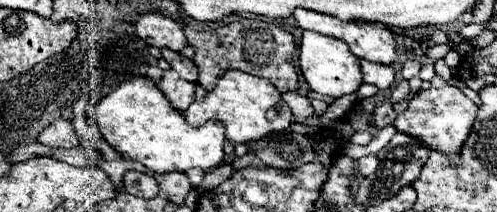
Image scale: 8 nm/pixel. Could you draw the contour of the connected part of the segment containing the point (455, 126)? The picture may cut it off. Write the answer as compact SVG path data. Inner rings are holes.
M445 84L443 88L419 90L411 98L407 110L403 110L393 124L397 130L423 140L423 144L429 146L431 150L439 150L447 156L455 156L461 150L463 142L467 140L475 116L477 116L477 104L469 100L457 86Z

